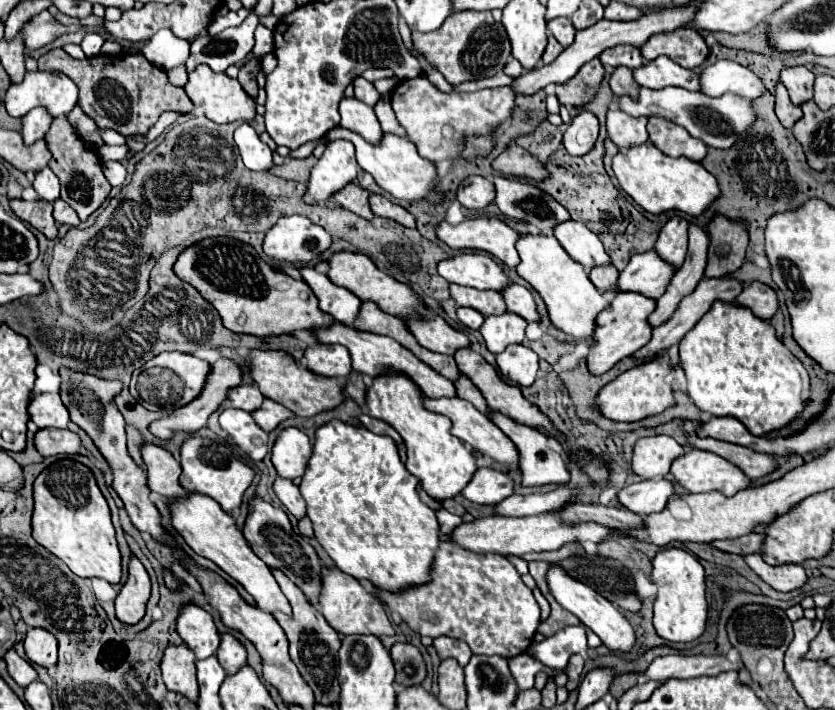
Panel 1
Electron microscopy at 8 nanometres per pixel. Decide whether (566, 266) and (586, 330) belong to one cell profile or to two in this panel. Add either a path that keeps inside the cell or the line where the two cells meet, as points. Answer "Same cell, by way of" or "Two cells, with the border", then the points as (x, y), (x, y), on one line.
Same cell, by way of (576, 298)

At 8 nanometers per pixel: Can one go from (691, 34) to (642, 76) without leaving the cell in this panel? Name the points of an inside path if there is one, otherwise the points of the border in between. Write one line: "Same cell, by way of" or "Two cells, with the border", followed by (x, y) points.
Two cells, with the border (645, 62), (654, 61), (658, 57), (666, 56), (672, 59), (672, 61), (679, 63), (684, 69), (689, 70)

